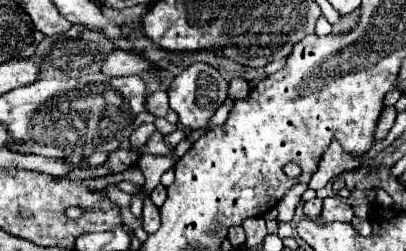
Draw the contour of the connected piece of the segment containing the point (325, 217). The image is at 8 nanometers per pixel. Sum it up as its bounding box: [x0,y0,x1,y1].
[320,197,354,223]

